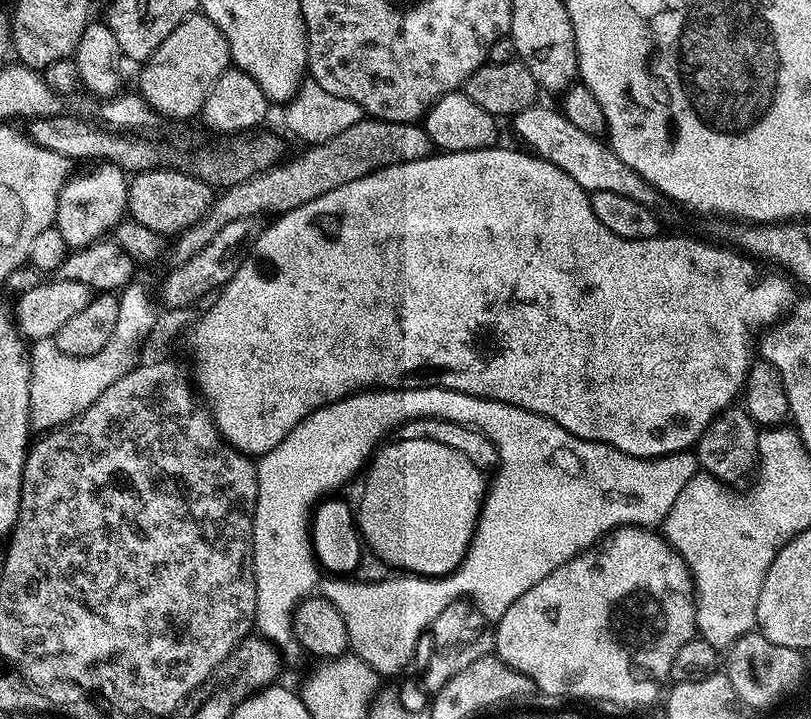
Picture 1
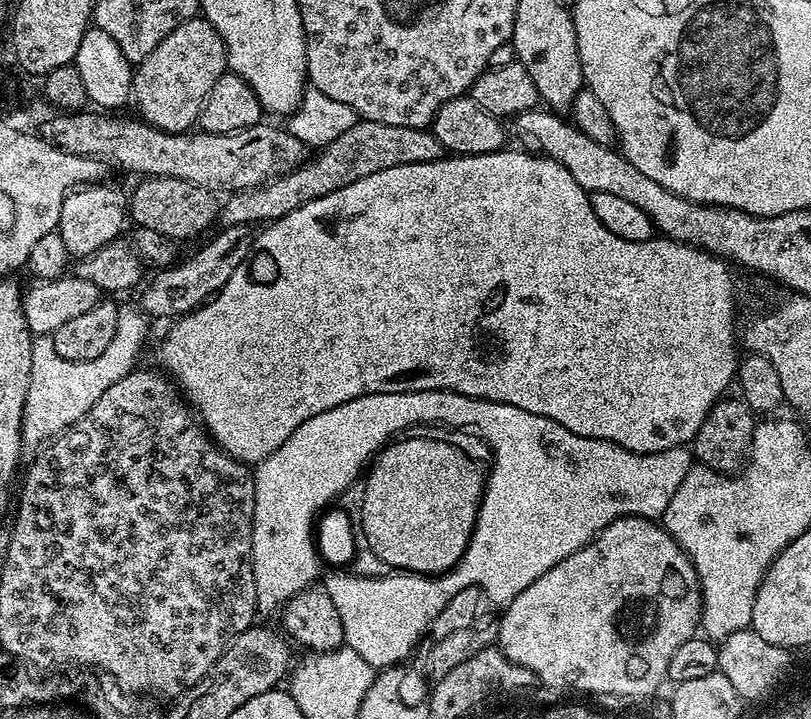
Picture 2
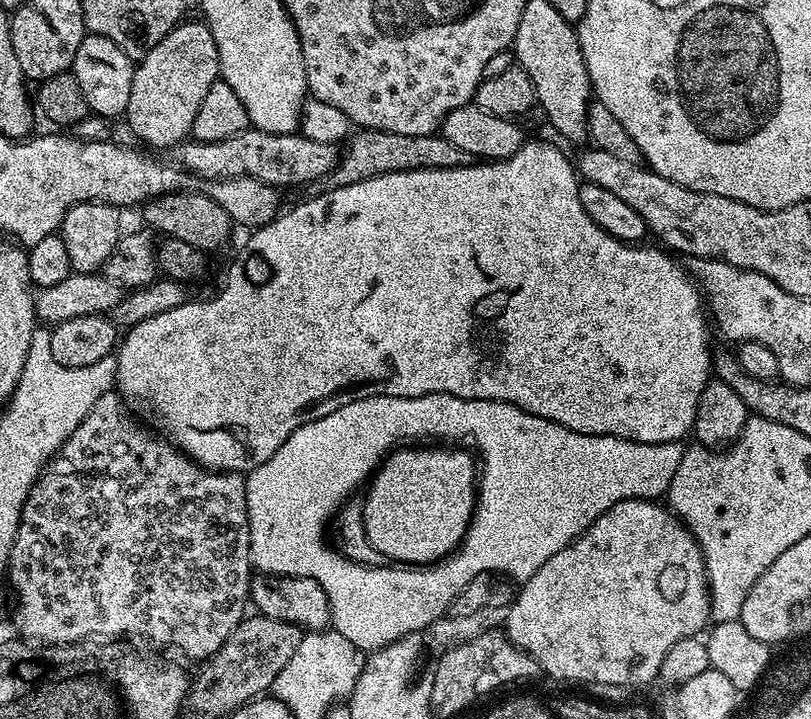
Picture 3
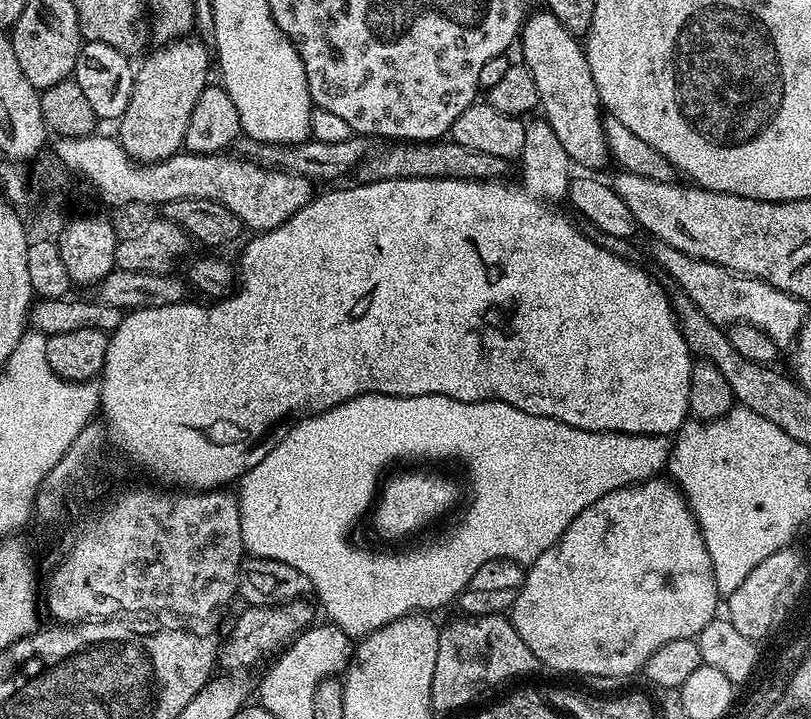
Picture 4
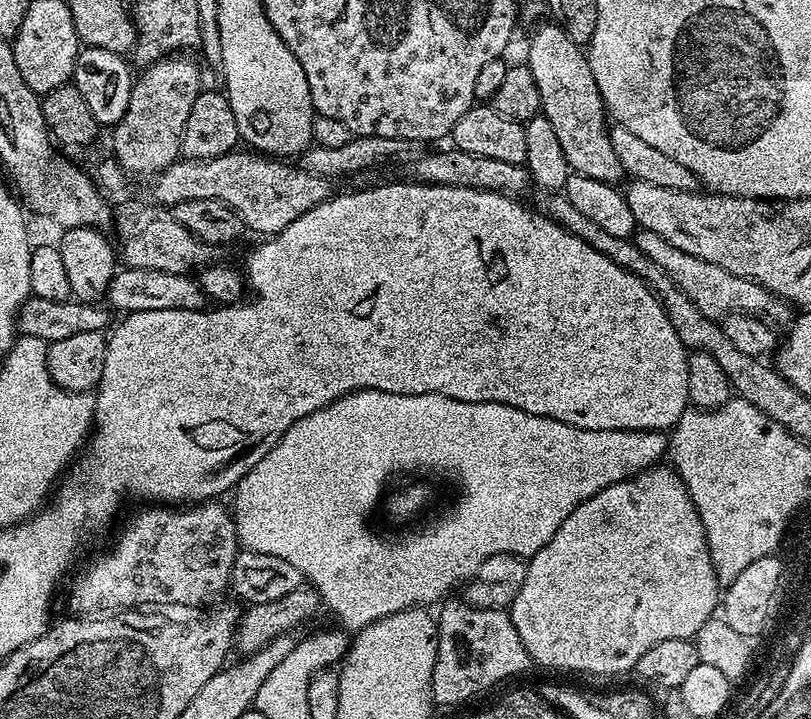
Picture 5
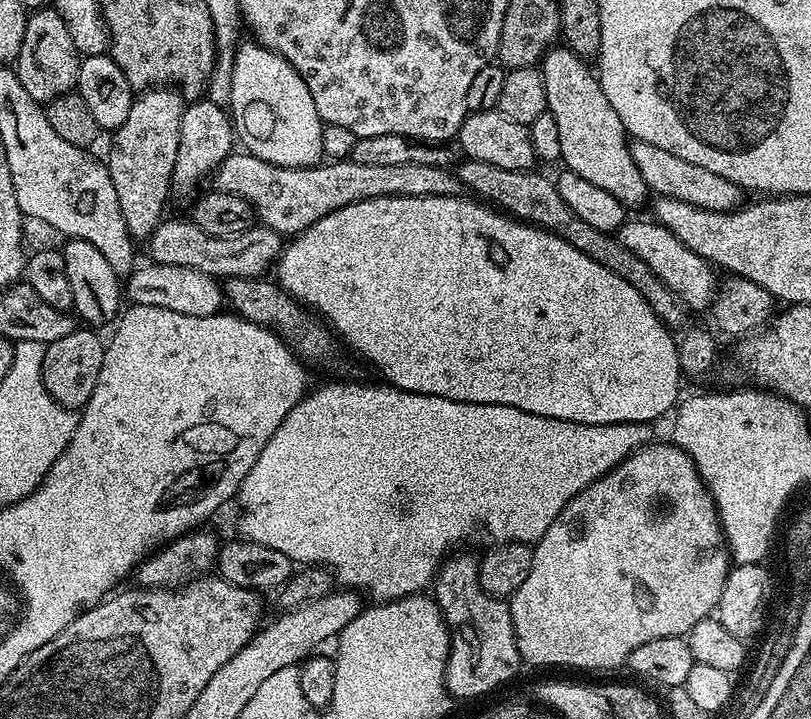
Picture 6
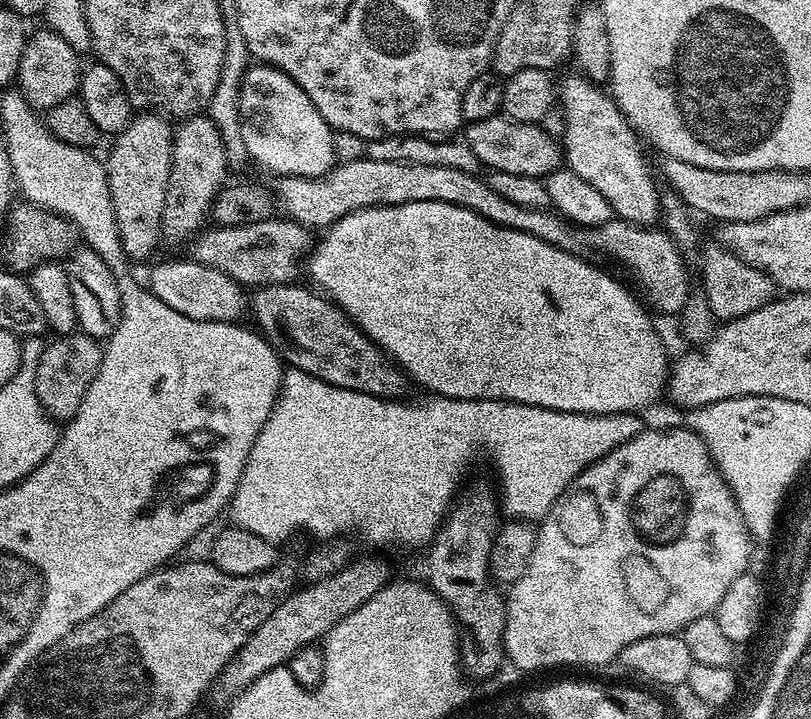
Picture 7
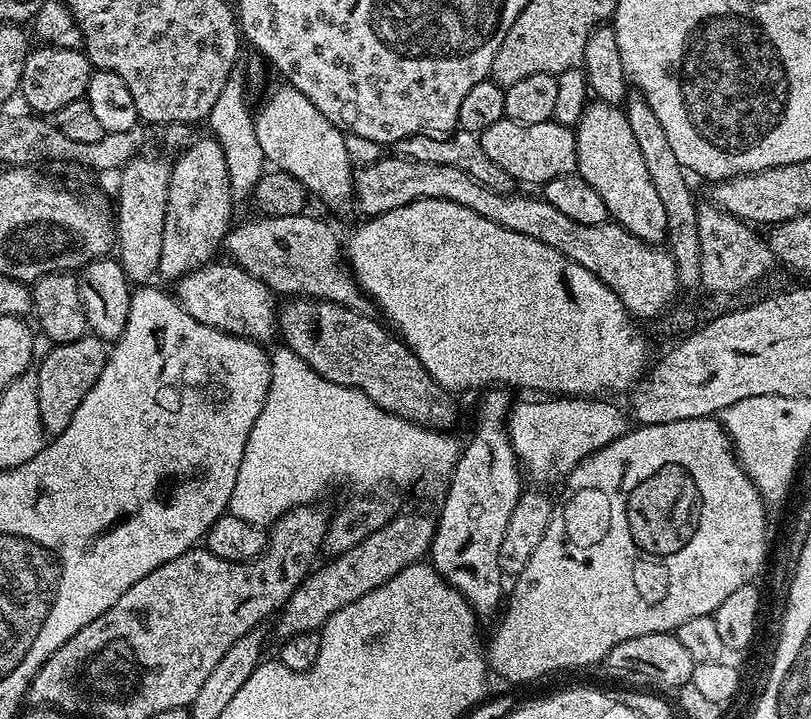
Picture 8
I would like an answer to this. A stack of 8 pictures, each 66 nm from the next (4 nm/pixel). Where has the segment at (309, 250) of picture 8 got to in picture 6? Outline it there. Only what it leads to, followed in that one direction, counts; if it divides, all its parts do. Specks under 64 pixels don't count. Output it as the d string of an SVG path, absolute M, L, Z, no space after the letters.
M161 219L160 225L148 235L147 259L153 264L165 264L166 266L186 266L190 270L198 270L207 276L227 278L250 279L263 277L275 265L282 251L282 237L272 228L257 226L250 230L242 230L242 234L230 234L229 236L215 236L206 234L191 219L168 220Z

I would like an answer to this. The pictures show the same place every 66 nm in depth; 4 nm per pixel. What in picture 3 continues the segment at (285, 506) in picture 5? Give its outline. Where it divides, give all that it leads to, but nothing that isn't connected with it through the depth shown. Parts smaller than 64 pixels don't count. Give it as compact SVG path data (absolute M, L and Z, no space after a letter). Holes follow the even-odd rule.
M441 392L414 398L367 396L334 410L334 414L326 414L326 418L298 426L298 430L294 430L278 450L274 450L270 459L247 473L244 485L252 566L257 573L266 576L314 578L318 586L326 590L332 611L331 627L338 634L344 634L365 654L371 654L406 634L431 629L449 607L455 605L457 596L471 580L485 574L499 574L512 582L528 580L546 561L554 558L558 550L567 548L599 516L606 514L610 506L623 500L663 497L678 471L684 450L685 445L678 440L647 444L617 436L578 434L558 422L538 418L518 406L497 400L471 400ZM415 436L441 436L444 442L465 440L473 444L468 446L478 453L482 471L478 476L476 510L460 547L451 556L427 566L378 568L356 564L336 548L328 548L324 541L324 523L335 514L336 507L375 473L385 456L397 446L415 441L412 440Z

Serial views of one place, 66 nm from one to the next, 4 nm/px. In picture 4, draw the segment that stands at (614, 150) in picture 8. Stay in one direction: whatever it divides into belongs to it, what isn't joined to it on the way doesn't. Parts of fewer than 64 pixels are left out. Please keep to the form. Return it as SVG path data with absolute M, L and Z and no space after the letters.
M547 10L533 11L524 21L524 27L518 37L518 49L522 55L522 63L534 74L534 86L538 86L538 98L540 99L539 111L543 119L547 120L550 130L554 130L554 138L557 144L562 146L565 157L576 164L581 164L584 170L600 170L604 163L609 163L608 147L604 137L602 123L602 105L598 86L594 86L594 74L590 74L590 62L585 45L577 37L572 35L554 14Z

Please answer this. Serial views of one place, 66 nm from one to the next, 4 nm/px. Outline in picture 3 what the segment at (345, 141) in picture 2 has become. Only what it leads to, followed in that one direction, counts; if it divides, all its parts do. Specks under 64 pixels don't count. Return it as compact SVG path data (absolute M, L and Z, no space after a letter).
M356 130L349 135L340 153L340 161L326 177L334 188L350 186L354 182L366 182L366 178L378 178L382 174L394 174L423 168L461 168L473 163L474 158L466 150L454 146L443 134L390 134L386 130Z

